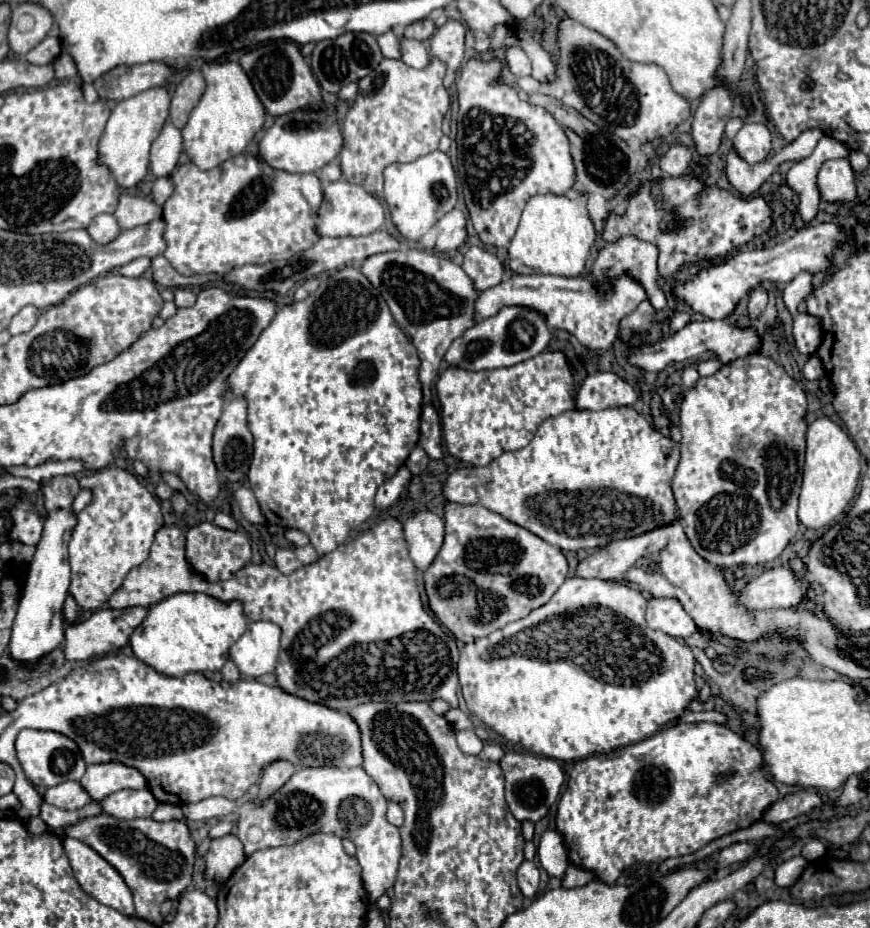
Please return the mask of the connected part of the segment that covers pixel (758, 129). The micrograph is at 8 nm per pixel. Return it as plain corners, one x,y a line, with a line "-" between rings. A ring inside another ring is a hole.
745,124
733,138
733,150
747,164
759,164
771,152
771,132
763,124

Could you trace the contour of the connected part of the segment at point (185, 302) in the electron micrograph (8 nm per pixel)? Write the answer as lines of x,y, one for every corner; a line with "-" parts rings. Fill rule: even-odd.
177,288
175,290
175,304
181,306
193,306
197,300
197,294
193,288

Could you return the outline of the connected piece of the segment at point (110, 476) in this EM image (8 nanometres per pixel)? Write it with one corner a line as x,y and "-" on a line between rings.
105,468
101,472
85,474
79,482
83,488
93,490
93,504
89,504
89,508
79,512
77,526
73,528
73,536
69,544
69,562
71,562
71,572
73,572
69,594
85,610
95,610
103,602
107,602
109,596
123,584
123,578
131,568
147,560
149,548
153,544
153,536
163,526
163,514
153,494
137,480
137,476
129,474
127,470

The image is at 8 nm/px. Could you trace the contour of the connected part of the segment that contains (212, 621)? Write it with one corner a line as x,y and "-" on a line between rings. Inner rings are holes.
179,592
153,604
145,620
129,636
137,660
163,676
179,678
189,672
219,672
229,660
229,648
247,628
241,602
221,602
207,594

